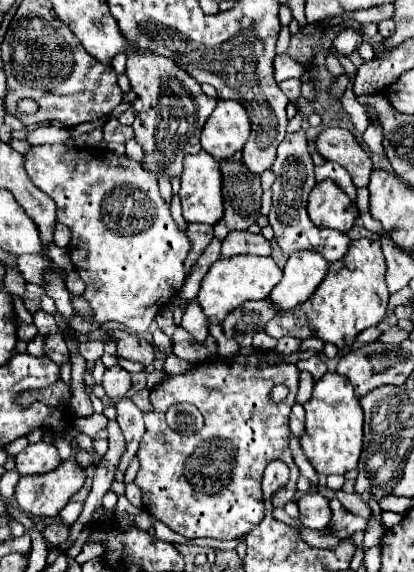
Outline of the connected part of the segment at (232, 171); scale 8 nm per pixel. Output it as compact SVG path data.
M242 159L220 161L222 171L222 197L224 197L224 215L222 221L214 225L214 237L220 241L232 229L248 229L256 223L260 215L260 199L262 199L262 185L260 175L250 177L246 169L242 169Z

